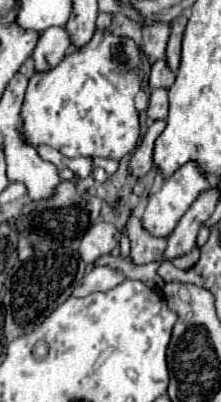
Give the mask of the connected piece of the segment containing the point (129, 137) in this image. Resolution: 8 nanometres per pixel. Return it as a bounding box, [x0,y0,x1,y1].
[22,29,142,161]

